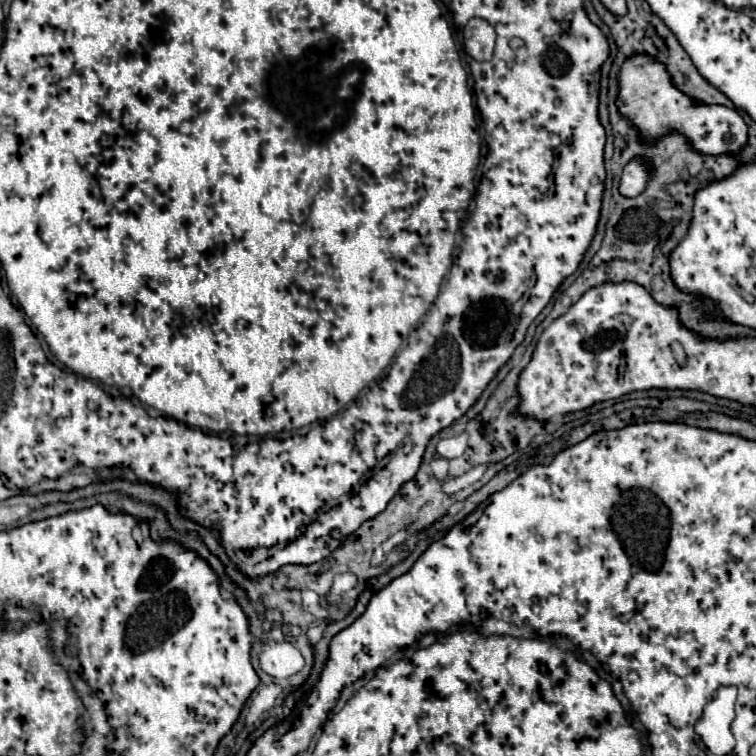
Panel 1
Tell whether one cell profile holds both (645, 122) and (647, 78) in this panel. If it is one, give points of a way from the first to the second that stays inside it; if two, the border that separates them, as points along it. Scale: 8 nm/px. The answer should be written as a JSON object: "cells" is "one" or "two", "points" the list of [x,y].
{"cells":"one","points":[[647,101]]}

